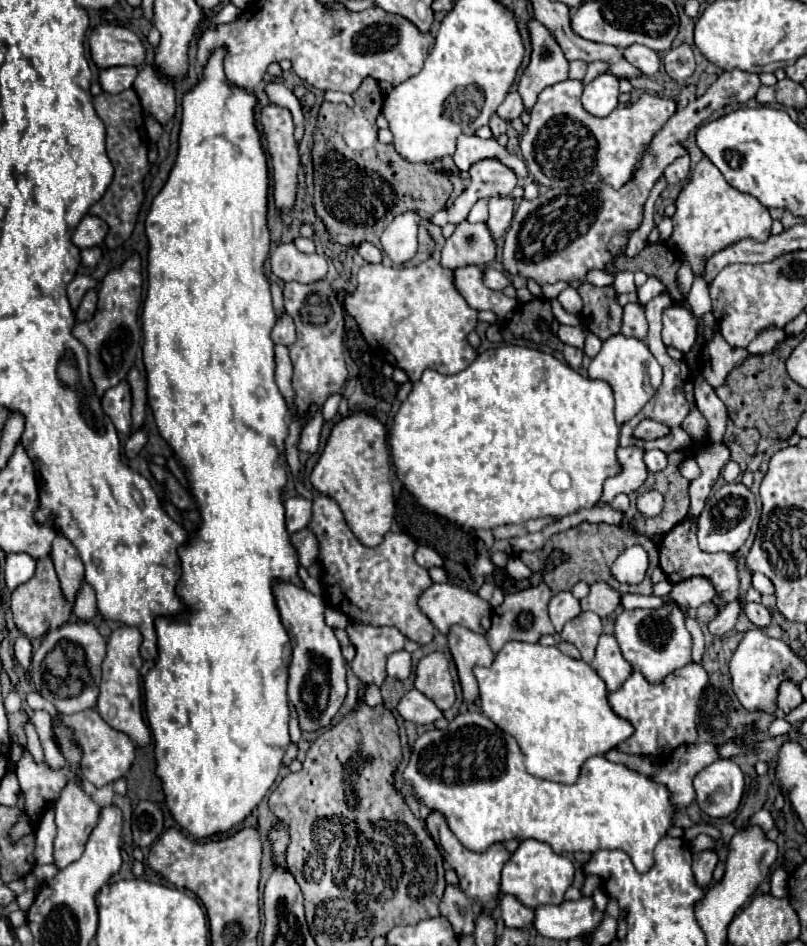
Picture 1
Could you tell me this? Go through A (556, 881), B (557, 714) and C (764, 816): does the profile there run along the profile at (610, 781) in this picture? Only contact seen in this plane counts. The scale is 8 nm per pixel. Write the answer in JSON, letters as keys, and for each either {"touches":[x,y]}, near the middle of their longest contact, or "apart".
{"A":{"touches":[544,842]},"B":{"touches":[523,755]},"C":"apart"}

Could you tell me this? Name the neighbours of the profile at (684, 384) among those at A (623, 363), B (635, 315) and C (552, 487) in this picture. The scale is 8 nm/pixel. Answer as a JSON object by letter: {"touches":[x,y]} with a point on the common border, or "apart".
{"A":{"touches":[657,388]},"B":{"touches":[647,322]},"C":{"touches":[619,435]}}

